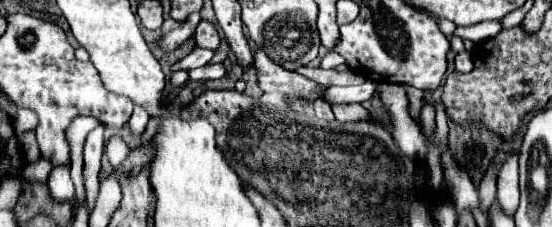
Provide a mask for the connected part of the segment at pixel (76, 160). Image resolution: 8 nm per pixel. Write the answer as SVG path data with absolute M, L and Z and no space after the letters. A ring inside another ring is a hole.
M77 116L73 120L73 126L69 126L69 144L71 144L71 179L75 187L75 196L78 203L81 203L86 196L83 180L83 144L87 134L99 126L97 118L87 118L87 116Z

